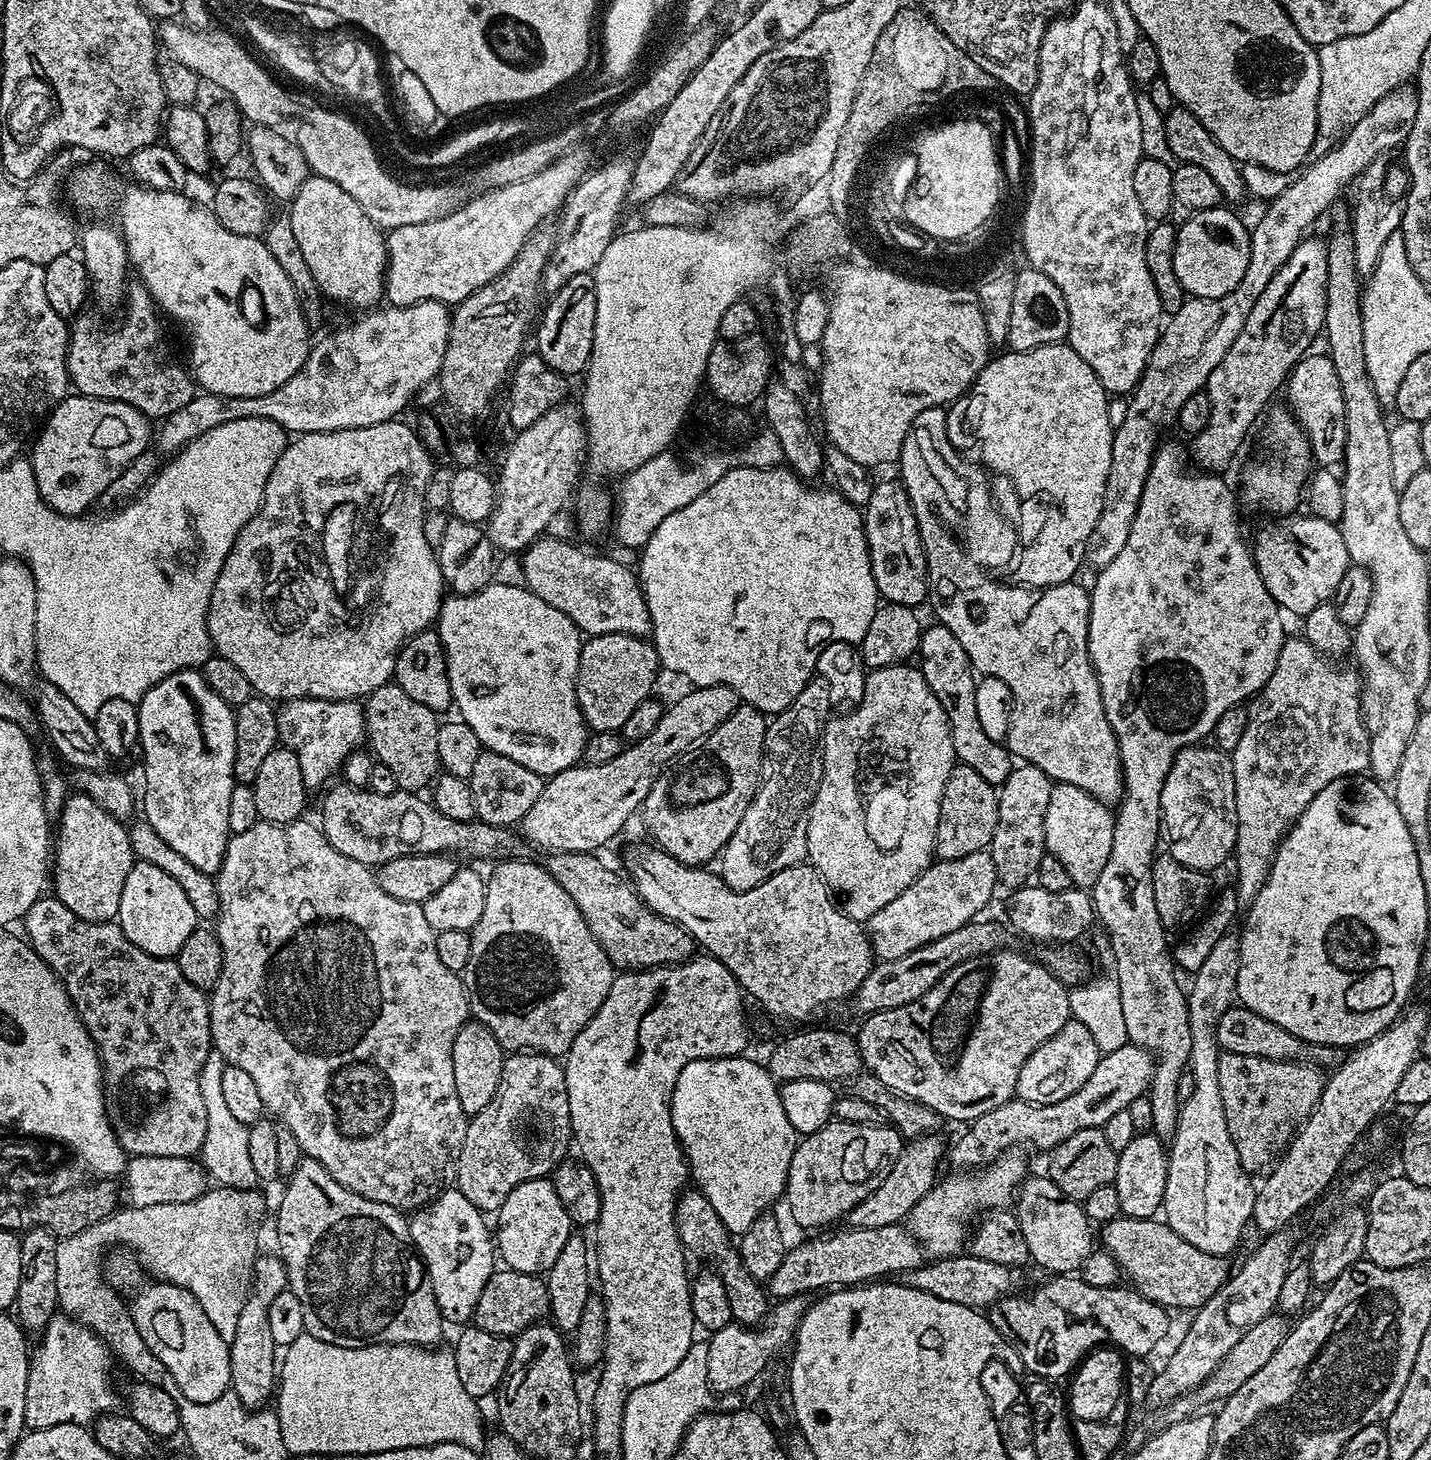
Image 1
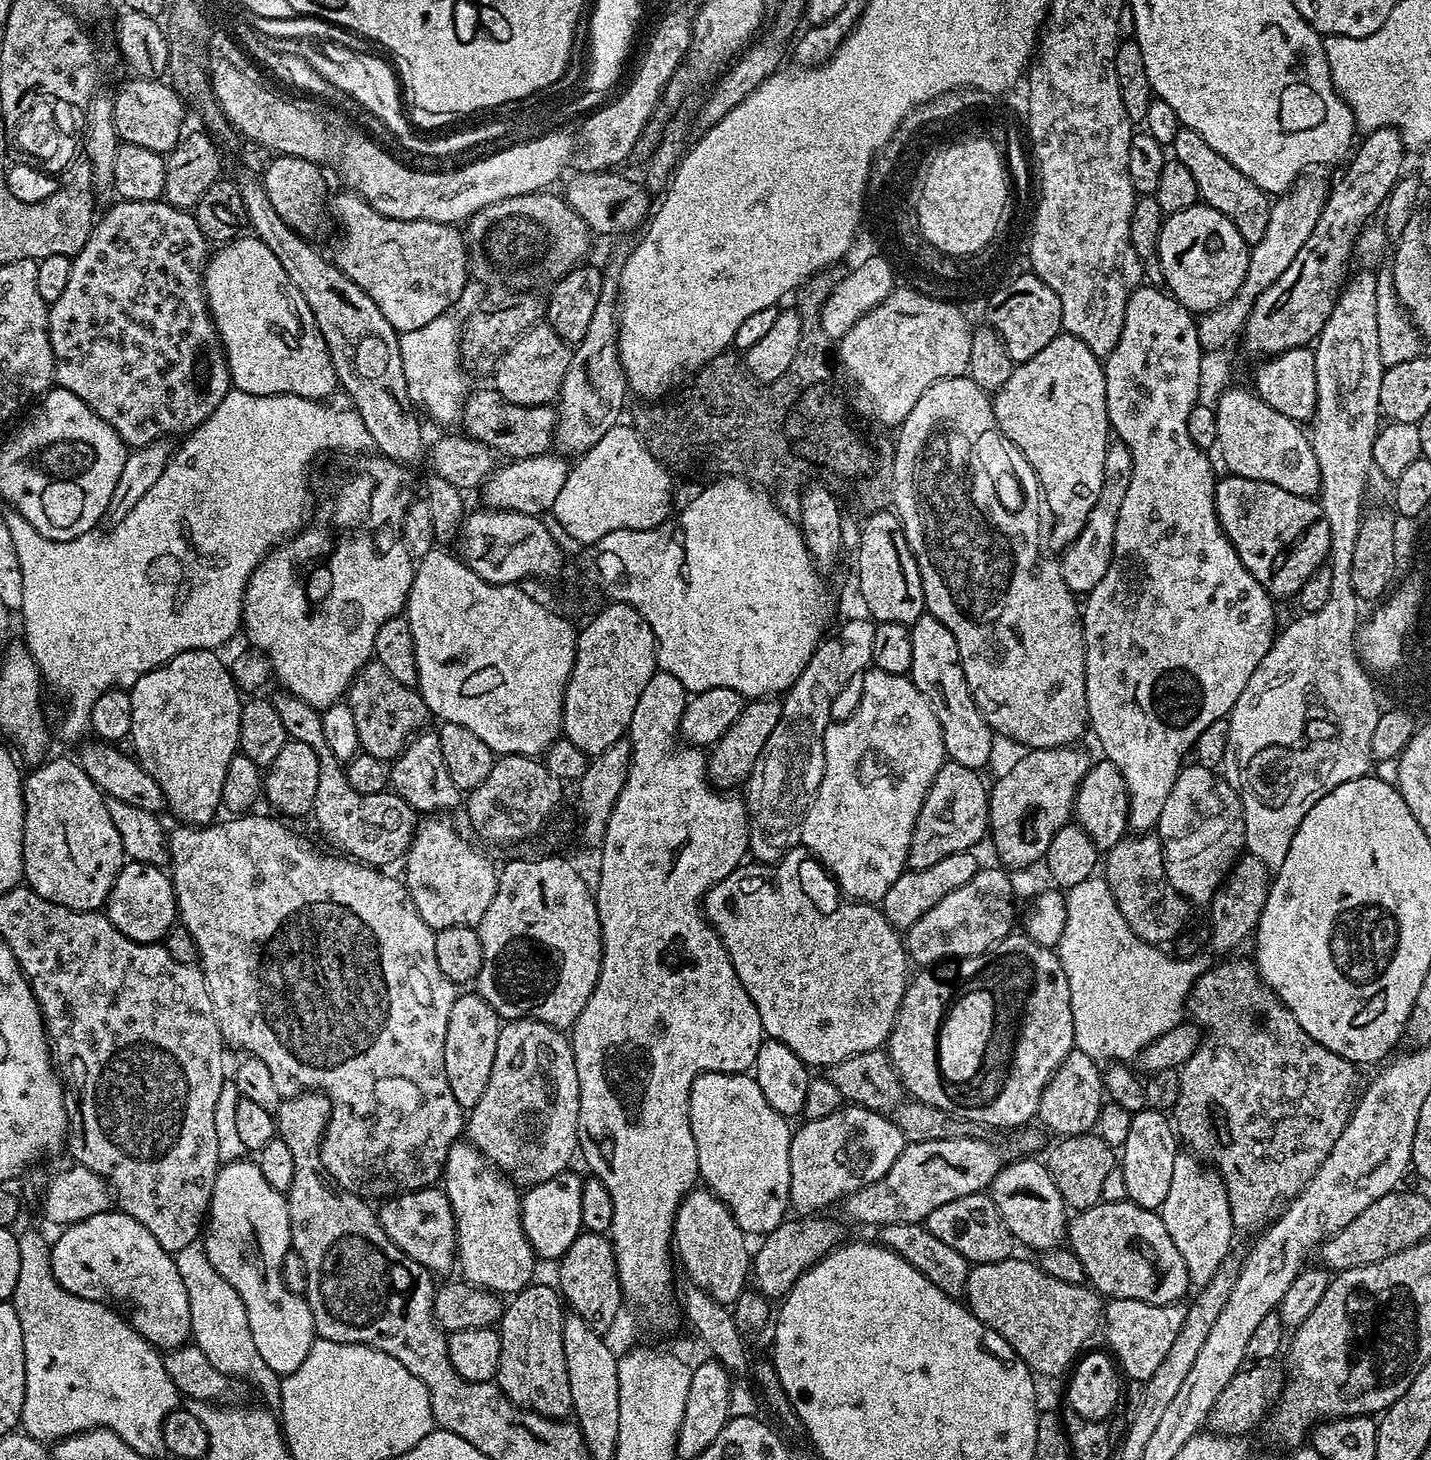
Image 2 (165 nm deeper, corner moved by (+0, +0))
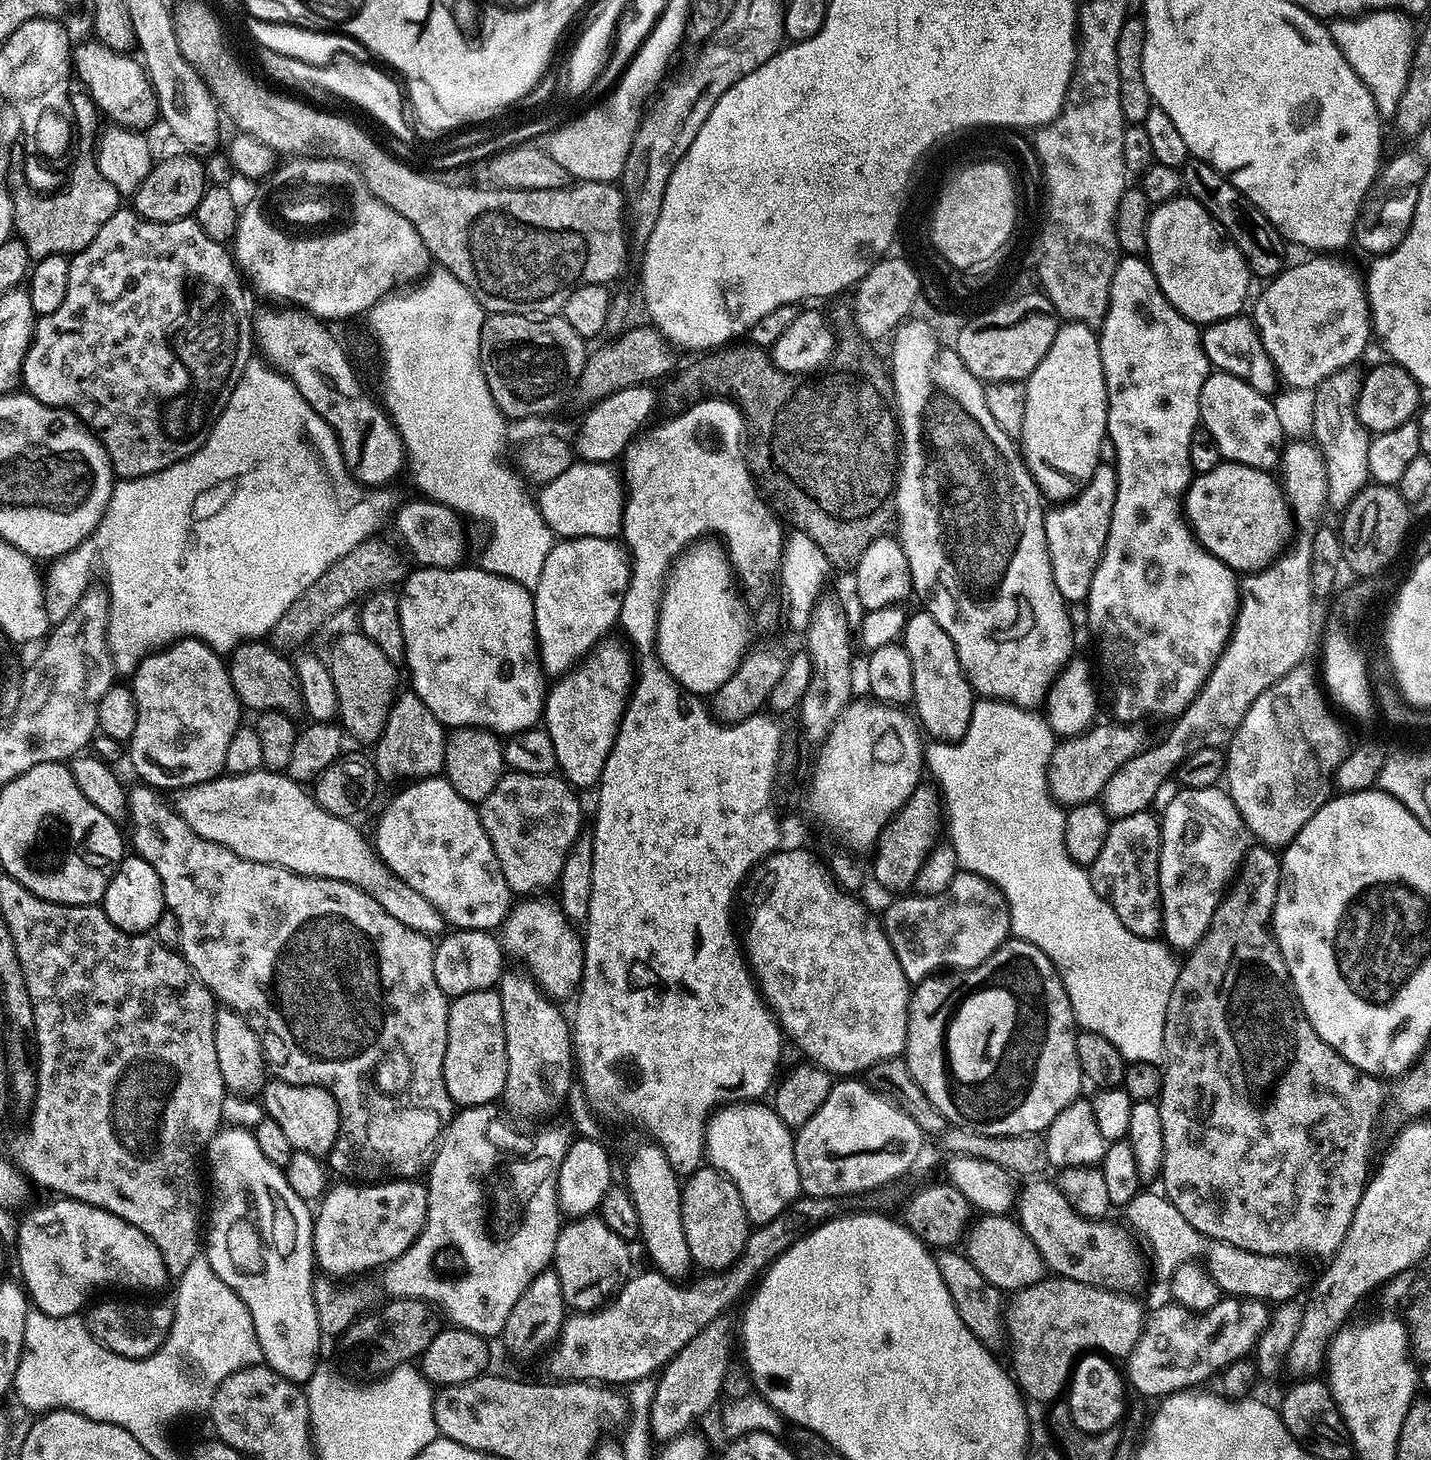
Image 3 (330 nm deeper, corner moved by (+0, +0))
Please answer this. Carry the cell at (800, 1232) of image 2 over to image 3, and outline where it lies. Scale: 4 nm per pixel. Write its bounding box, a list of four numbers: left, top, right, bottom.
[648,1315,734,1442]

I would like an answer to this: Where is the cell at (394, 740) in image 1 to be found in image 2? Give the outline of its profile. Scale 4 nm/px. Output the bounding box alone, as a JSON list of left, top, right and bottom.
[346,662,430,762]

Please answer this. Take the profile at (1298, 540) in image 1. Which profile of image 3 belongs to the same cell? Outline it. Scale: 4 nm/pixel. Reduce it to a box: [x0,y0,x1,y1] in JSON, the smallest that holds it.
[1182,462,1294,574]

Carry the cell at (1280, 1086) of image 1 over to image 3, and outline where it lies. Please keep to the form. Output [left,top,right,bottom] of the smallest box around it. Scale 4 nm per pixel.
[1158,842,1386,1258]

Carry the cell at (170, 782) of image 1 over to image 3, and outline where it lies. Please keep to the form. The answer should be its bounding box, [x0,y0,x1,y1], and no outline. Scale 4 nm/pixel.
[126,640,242,790]

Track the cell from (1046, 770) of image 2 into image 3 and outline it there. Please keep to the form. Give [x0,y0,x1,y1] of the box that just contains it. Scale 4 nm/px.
[1048,722,1146,806]

